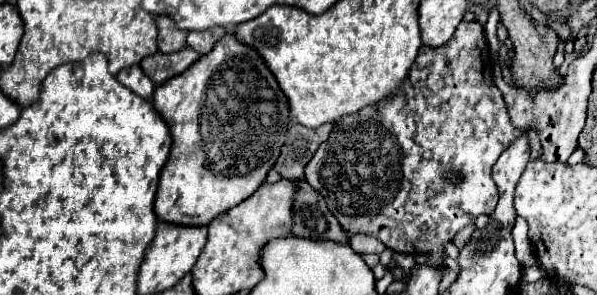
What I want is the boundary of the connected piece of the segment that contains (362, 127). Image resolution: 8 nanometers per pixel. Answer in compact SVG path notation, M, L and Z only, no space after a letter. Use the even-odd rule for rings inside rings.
M463 21L457 27L457 31L453 33L453 37L445 45L441 45L441 47L427 47L427 45L423 45L421 47L419 57L415 59L415 65L411 67L407 79L403 81L401 89L395 95L391 95L391 97L387 97L387 99L383 99L383 101L379 101L375 105L369 105L363 111L357 111L353 115L345 115L343 119L339 119L335 123L335 129L331 131L329 139L317 149L313 159L307 163L307 167L305 167L305 181L325 197L327 207L339 219L343 229L347 229L349 235L359 235L359 233L373 235L379 241L383 241L389 249L393 249L395 253L415 255L415 257L417 255L425 255L427 257L425 263L431 265L433 269L439 269L441 275L445 275L445 269L447 269L445 267L445 257L447 257L445 247L453 243L453 237L457 235L457 231L463 229L469 223L475 223L475 219L481 213L489 215L495 209L495 205L497 205L497 187L495 187L495 181L491 177L491 169L493 169L495 161L499 159L499 155L519 135L521 135L521 131L511 125L509 115L507 115L507 107L505 107L505 101L503 101L503 95L497 89L497 85L493 83L491 57L489 57L489 49L487 49L487 43L485 43L485 37L483 37L483 25L479 21L473 21L473 23ZM449 173L457 175L455 183L447 177Z

